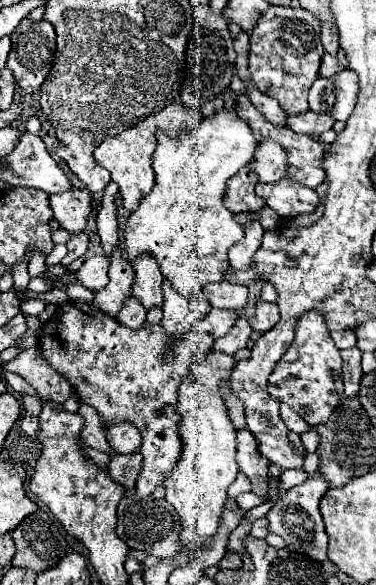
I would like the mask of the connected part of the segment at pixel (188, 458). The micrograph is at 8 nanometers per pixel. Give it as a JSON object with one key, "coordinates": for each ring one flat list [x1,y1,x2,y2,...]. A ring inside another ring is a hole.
{"coordinates":[[211,351,209,357,201,359,193,367,193,379,185,381,179,389,179,407,181,413,181,439,183,439,183,455,175,465,169,479,165,479,167,501,177,509,181,517,181,551,193,551,195,557,201,555,203,549,209,549,209,539,217,533,221,525,221,515,225,511,227,487,235,481,239,473,239,465,235,461,235,427,227,417,227,407,223,397,219,395,219,383,229,379,229,371,233,369,235,359,225,357,225,353]]}

